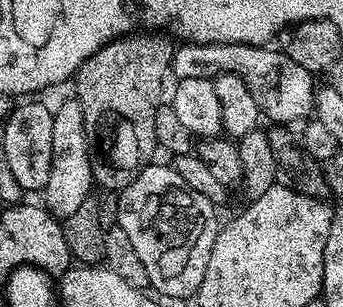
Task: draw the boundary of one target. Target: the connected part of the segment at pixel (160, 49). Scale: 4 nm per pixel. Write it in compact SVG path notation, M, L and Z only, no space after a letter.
M137 30L104 44L81 63L75 77L75 98L83 106L89 161L98 189L124 190L154 159L153 152L158 151L155 114L163 104L161 83L170 75L174 51L174 41L168 35Z

